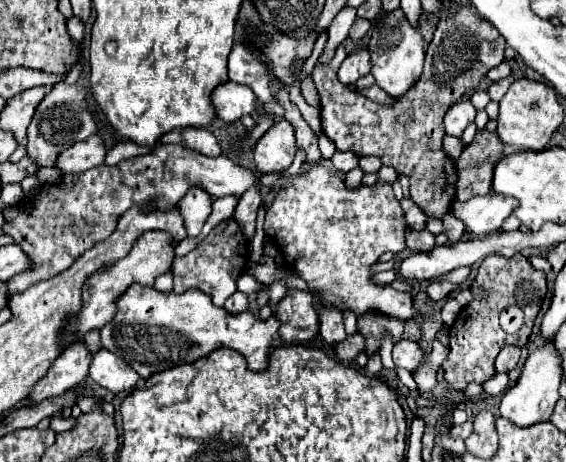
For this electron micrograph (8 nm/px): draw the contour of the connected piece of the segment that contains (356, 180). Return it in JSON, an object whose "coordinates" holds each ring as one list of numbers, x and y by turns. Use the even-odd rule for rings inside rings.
{"coordinates":[[357,166,352,171,346,174,345,184,349,189,355,189,362,184,363,171,360,166]]}

